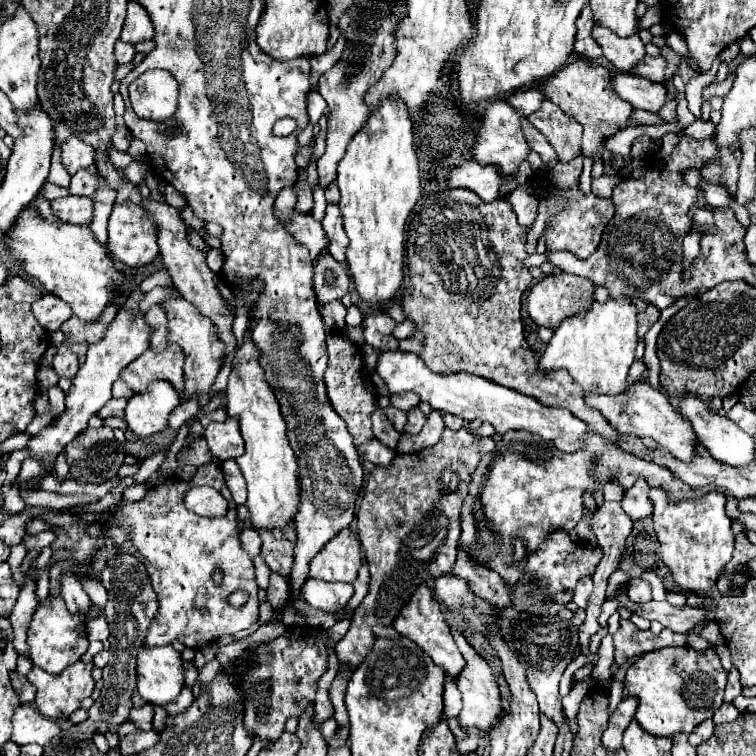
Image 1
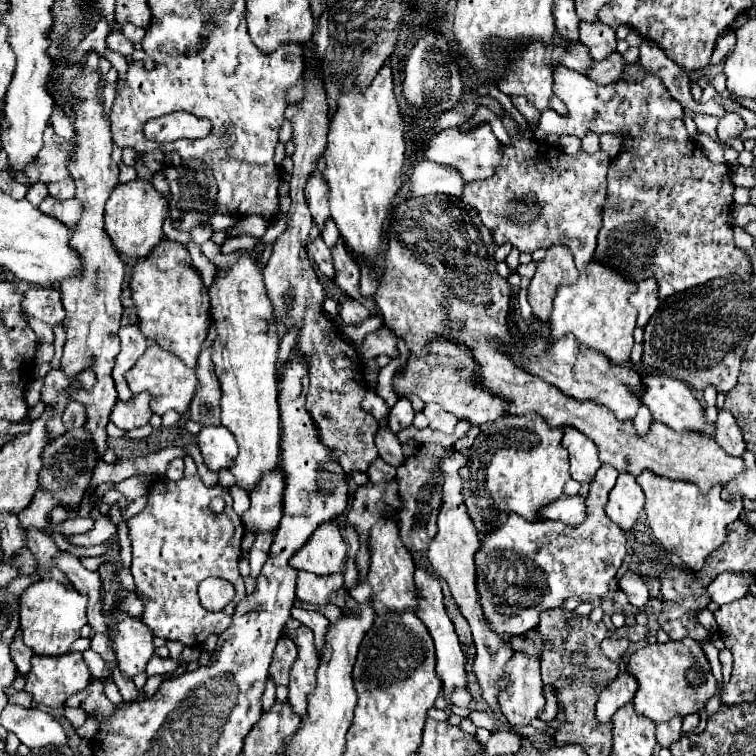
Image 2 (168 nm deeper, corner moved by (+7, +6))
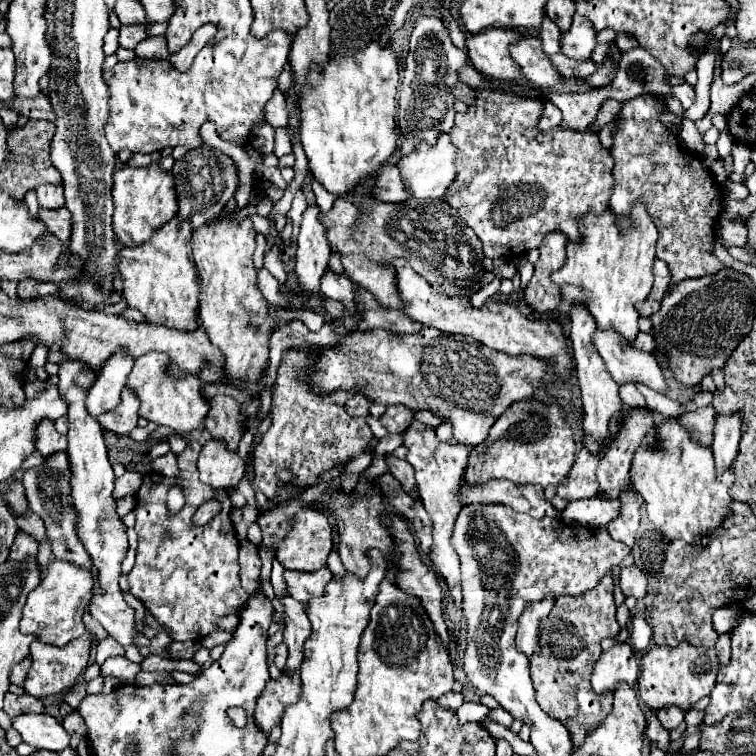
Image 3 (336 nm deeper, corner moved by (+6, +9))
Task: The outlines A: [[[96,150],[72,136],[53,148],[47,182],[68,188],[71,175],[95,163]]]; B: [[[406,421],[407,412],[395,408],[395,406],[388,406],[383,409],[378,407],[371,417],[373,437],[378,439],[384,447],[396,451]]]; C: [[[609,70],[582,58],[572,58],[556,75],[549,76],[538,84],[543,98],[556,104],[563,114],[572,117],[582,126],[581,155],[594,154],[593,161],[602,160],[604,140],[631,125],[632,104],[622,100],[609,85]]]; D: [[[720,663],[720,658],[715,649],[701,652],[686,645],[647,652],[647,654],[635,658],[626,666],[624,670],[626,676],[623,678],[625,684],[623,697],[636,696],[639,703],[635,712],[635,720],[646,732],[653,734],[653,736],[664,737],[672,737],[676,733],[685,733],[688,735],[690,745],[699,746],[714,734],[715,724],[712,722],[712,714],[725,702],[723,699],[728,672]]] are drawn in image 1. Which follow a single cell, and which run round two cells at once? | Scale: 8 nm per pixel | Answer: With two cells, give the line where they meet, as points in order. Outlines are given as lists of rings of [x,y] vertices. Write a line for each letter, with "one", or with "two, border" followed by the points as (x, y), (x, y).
A: two, border (58, 146), (59, 162), (71, 174)
B: two, border (383, 409), (383, 414), (387, 420), (402, 433)
C: one
D: two, border (711, 719), (704, 719), (689, 735)

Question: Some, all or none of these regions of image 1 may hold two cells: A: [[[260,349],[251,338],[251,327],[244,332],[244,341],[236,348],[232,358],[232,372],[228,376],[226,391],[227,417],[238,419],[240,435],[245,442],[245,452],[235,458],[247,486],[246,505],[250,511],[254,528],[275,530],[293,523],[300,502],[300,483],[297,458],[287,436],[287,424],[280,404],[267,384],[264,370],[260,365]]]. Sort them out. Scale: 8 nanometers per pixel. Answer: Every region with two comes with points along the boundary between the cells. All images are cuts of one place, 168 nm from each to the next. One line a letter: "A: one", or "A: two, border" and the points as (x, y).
A: one

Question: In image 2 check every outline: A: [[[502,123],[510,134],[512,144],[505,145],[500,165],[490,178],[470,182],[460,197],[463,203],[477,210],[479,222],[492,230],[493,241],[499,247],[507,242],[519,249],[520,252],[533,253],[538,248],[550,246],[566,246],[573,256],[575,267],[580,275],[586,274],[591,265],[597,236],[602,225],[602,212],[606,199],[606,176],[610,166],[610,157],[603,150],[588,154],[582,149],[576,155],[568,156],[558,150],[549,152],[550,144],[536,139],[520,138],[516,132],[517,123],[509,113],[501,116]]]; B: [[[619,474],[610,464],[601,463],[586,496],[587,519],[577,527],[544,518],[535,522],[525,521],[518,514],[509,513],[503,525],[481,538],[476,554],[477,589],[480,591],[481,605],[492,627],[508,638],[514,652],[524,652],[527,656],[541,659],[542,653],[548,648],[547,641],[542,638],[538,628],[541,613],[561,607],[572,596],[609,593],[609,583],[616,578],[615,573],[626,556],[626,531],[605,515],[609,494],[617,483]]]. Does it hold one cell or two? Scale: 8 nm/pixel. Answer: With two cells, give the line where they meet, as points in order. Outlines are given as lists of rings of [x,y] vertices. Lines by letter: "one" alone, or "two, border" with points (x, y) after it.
A: one
B: two, border (537, 627), (532, 627), (522, 634), (513, 634), (508, 639)

